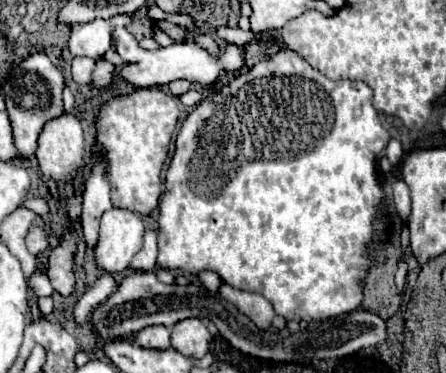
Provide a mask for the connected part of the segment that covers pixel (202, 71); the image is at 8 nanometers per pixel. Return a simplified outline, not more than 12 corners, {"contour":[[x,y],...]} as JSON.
{"contour":[[124,26],[114,48],[138,88],[184,78],[212,84],[246,66],[246,50],[198,44],[144,50]]}

